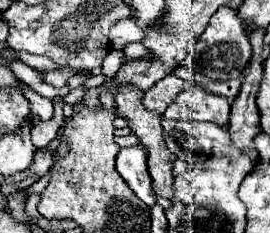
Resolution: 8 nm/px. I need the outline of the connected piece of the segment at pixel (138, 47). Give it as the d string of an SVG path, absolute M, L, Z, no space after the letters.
M136 42L136 44L128 44L126 48L124 48L124 52L126 52L126 56L128 58L150 58L150 52L148 52L148 48L146 46L142 46L142 42Z

